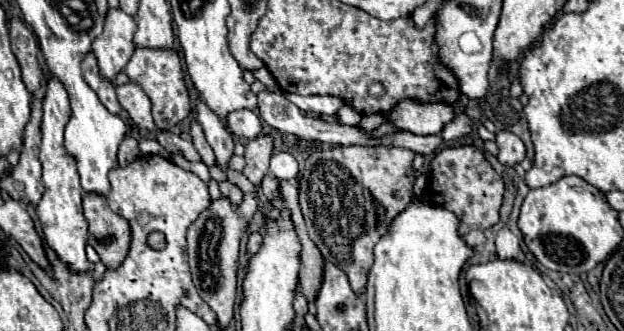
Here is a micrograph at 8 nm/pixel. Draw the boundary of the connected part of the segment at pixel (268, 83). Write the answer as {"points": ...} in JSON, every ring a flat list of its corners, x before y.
{"points":[[263,67,263,69,257,69,253,75,255,75,255,79,259,79,259,81,261,81,261,83,263,83,267,89,277,91,277,93,281,91,281,87,277,85,277,81,273,79,273,75,271,75,271,73,269,73,265,67]]}

